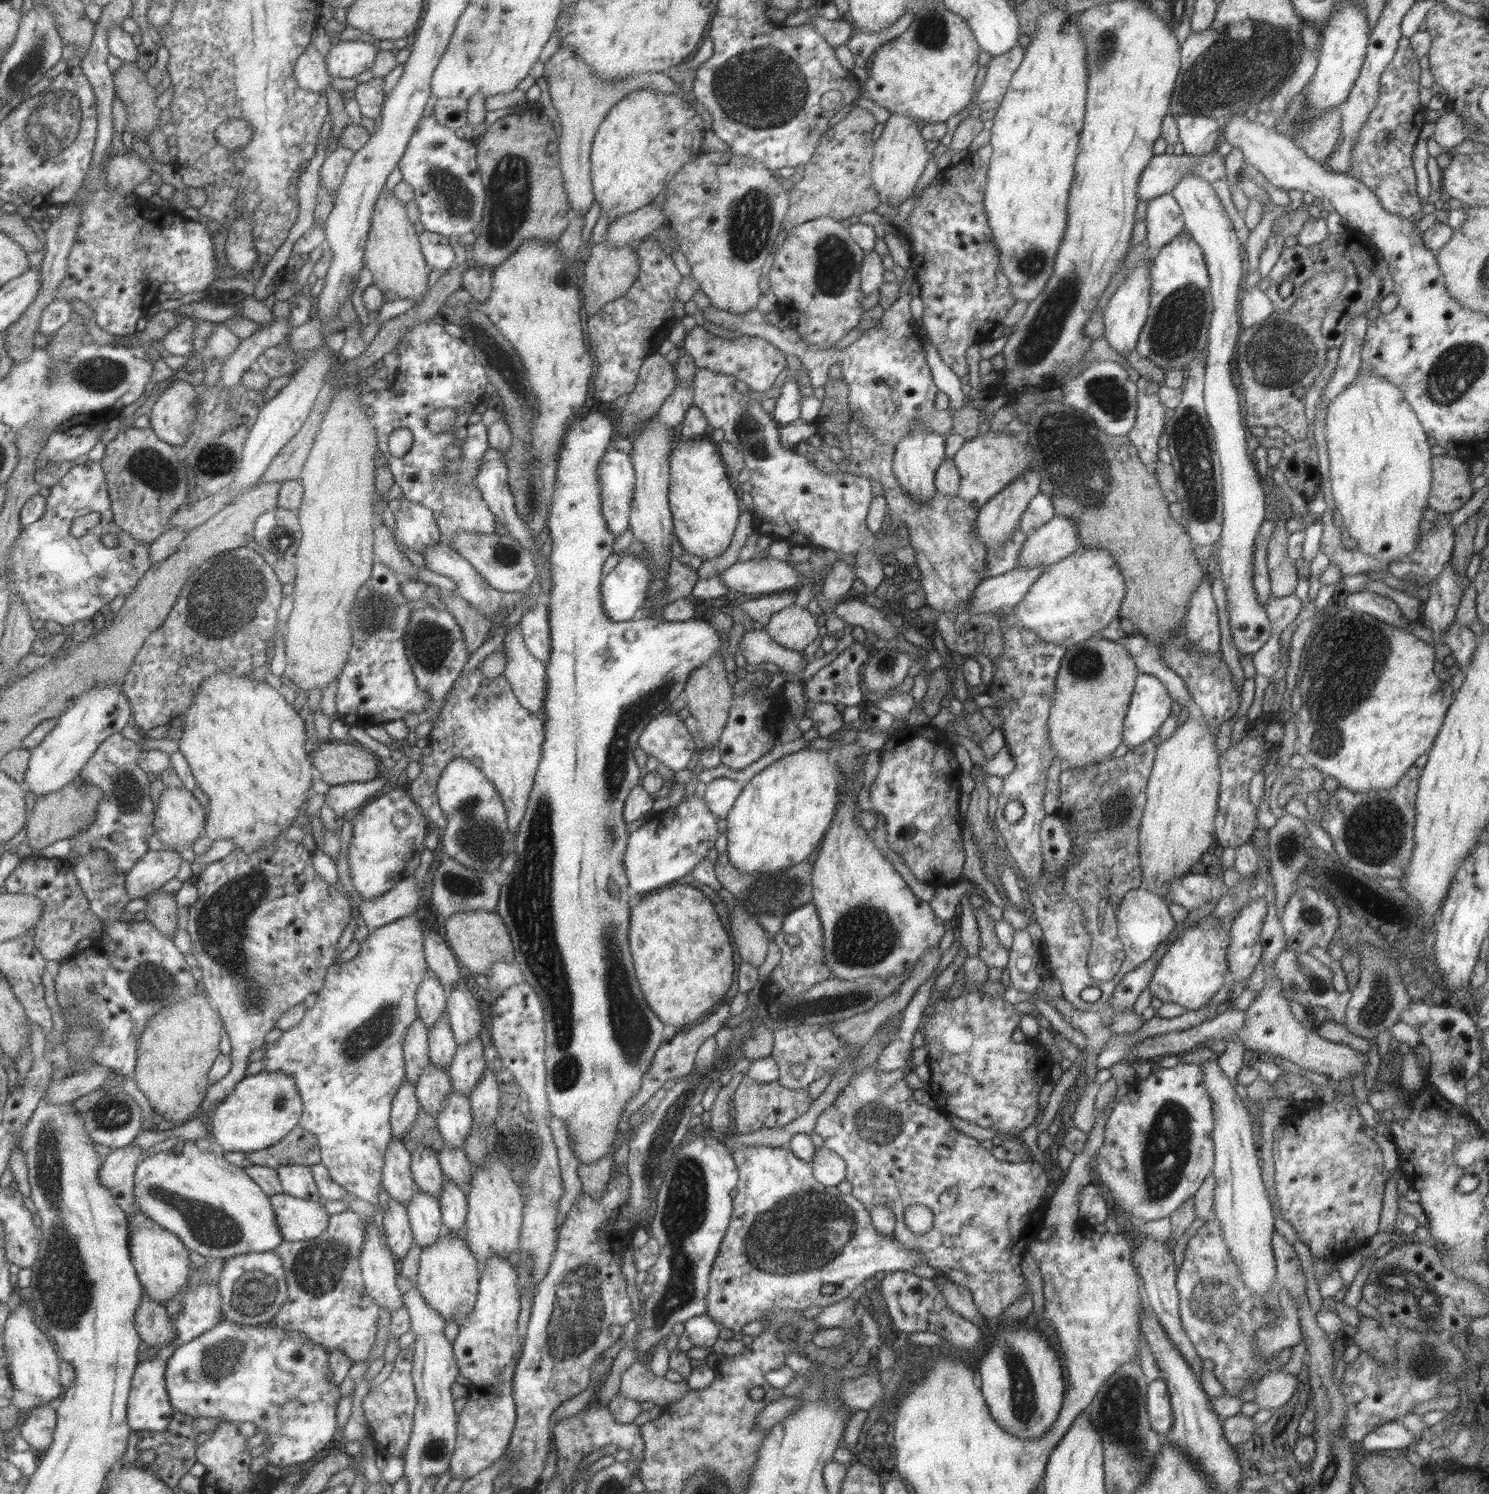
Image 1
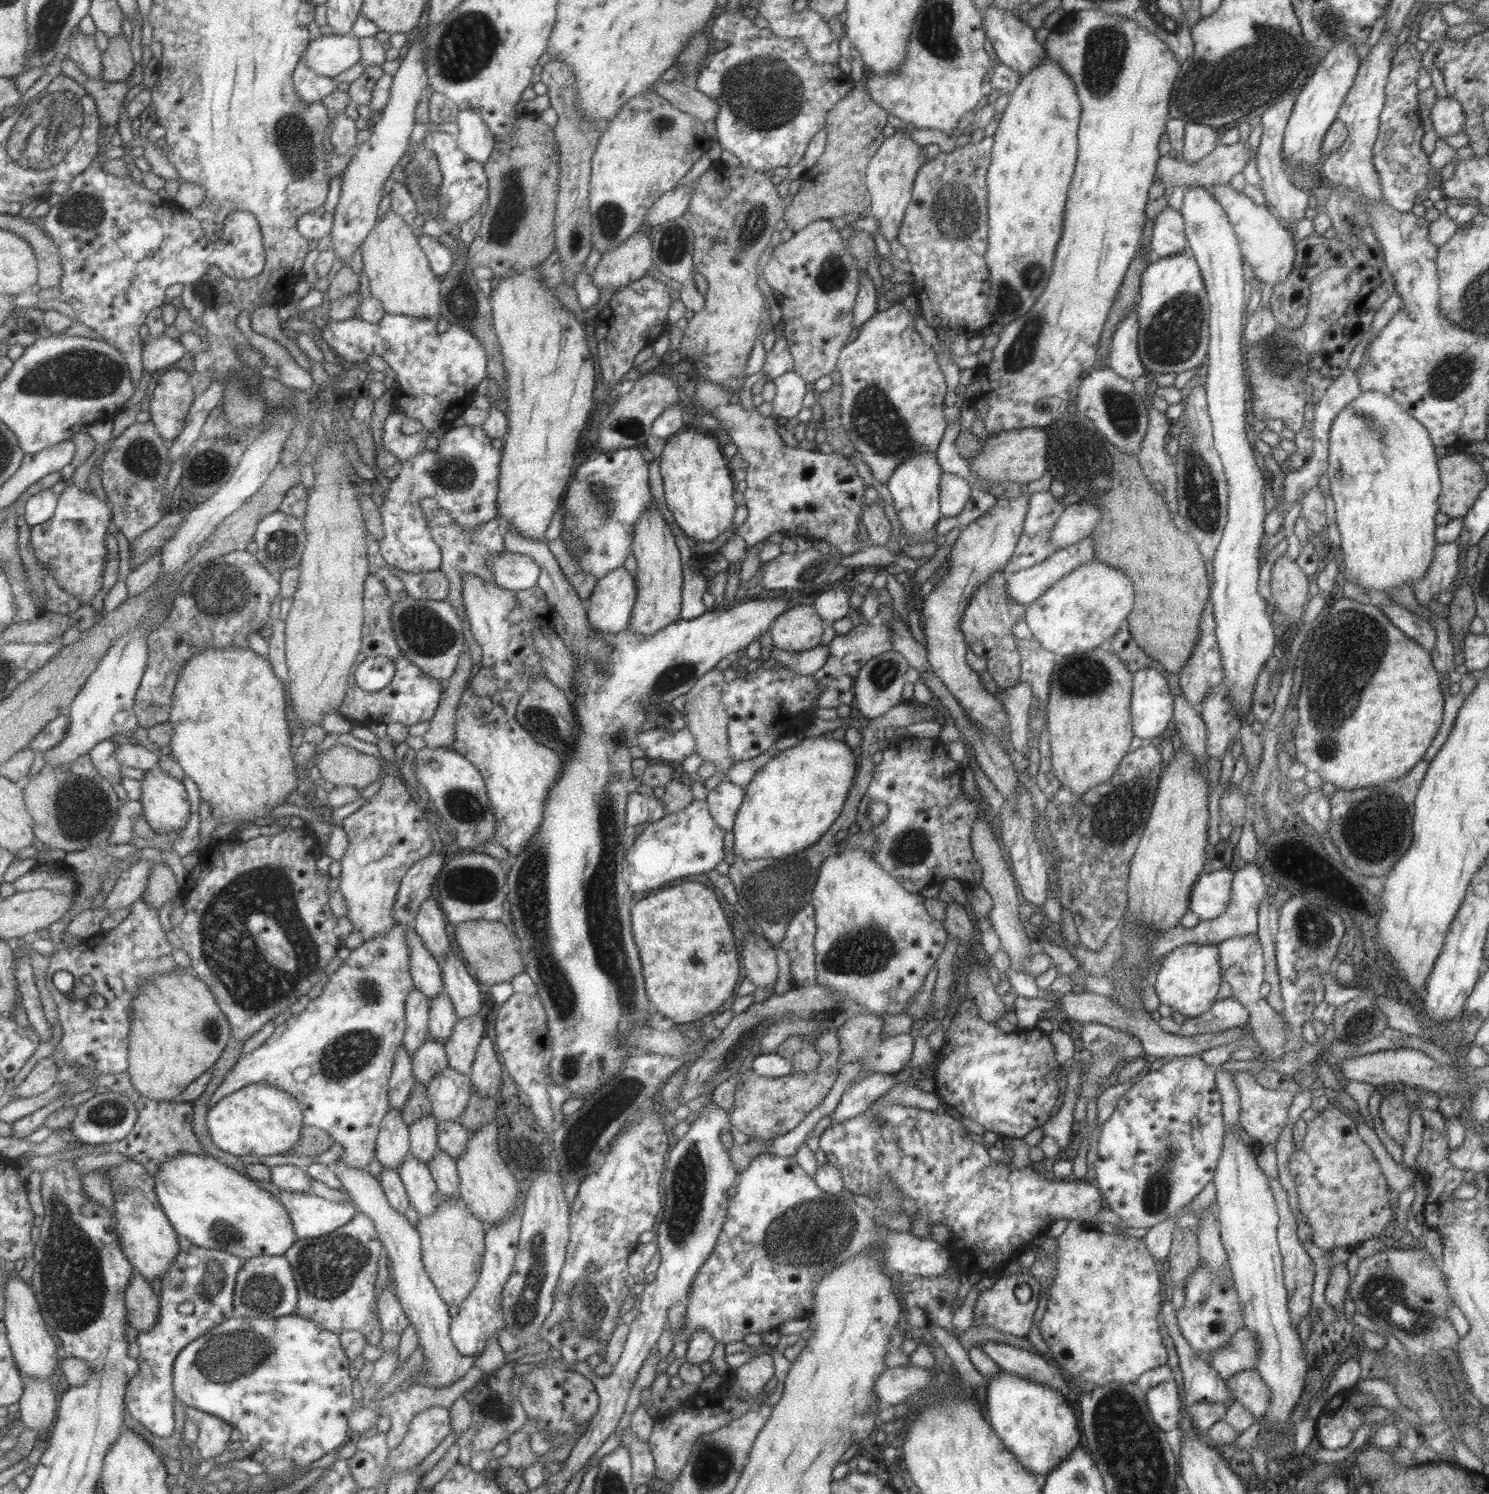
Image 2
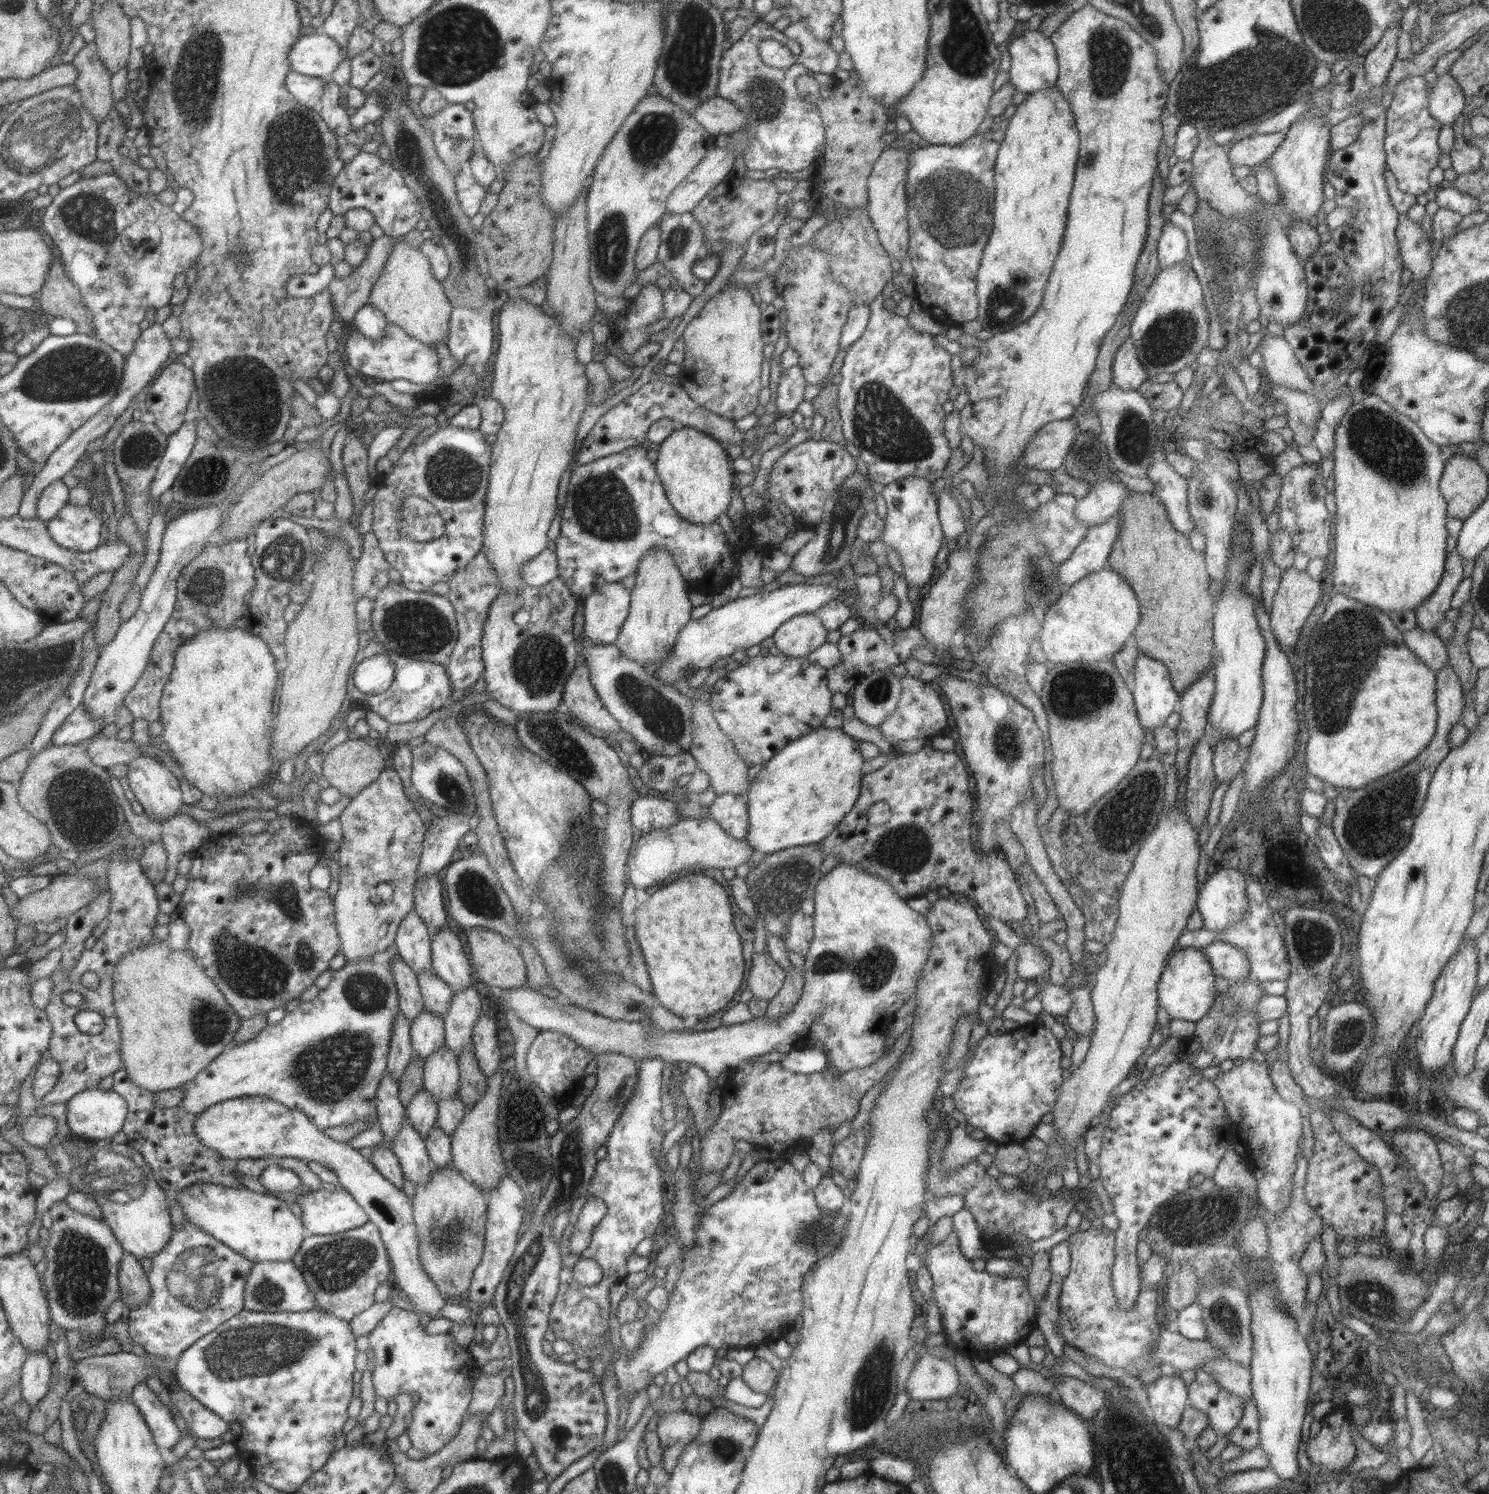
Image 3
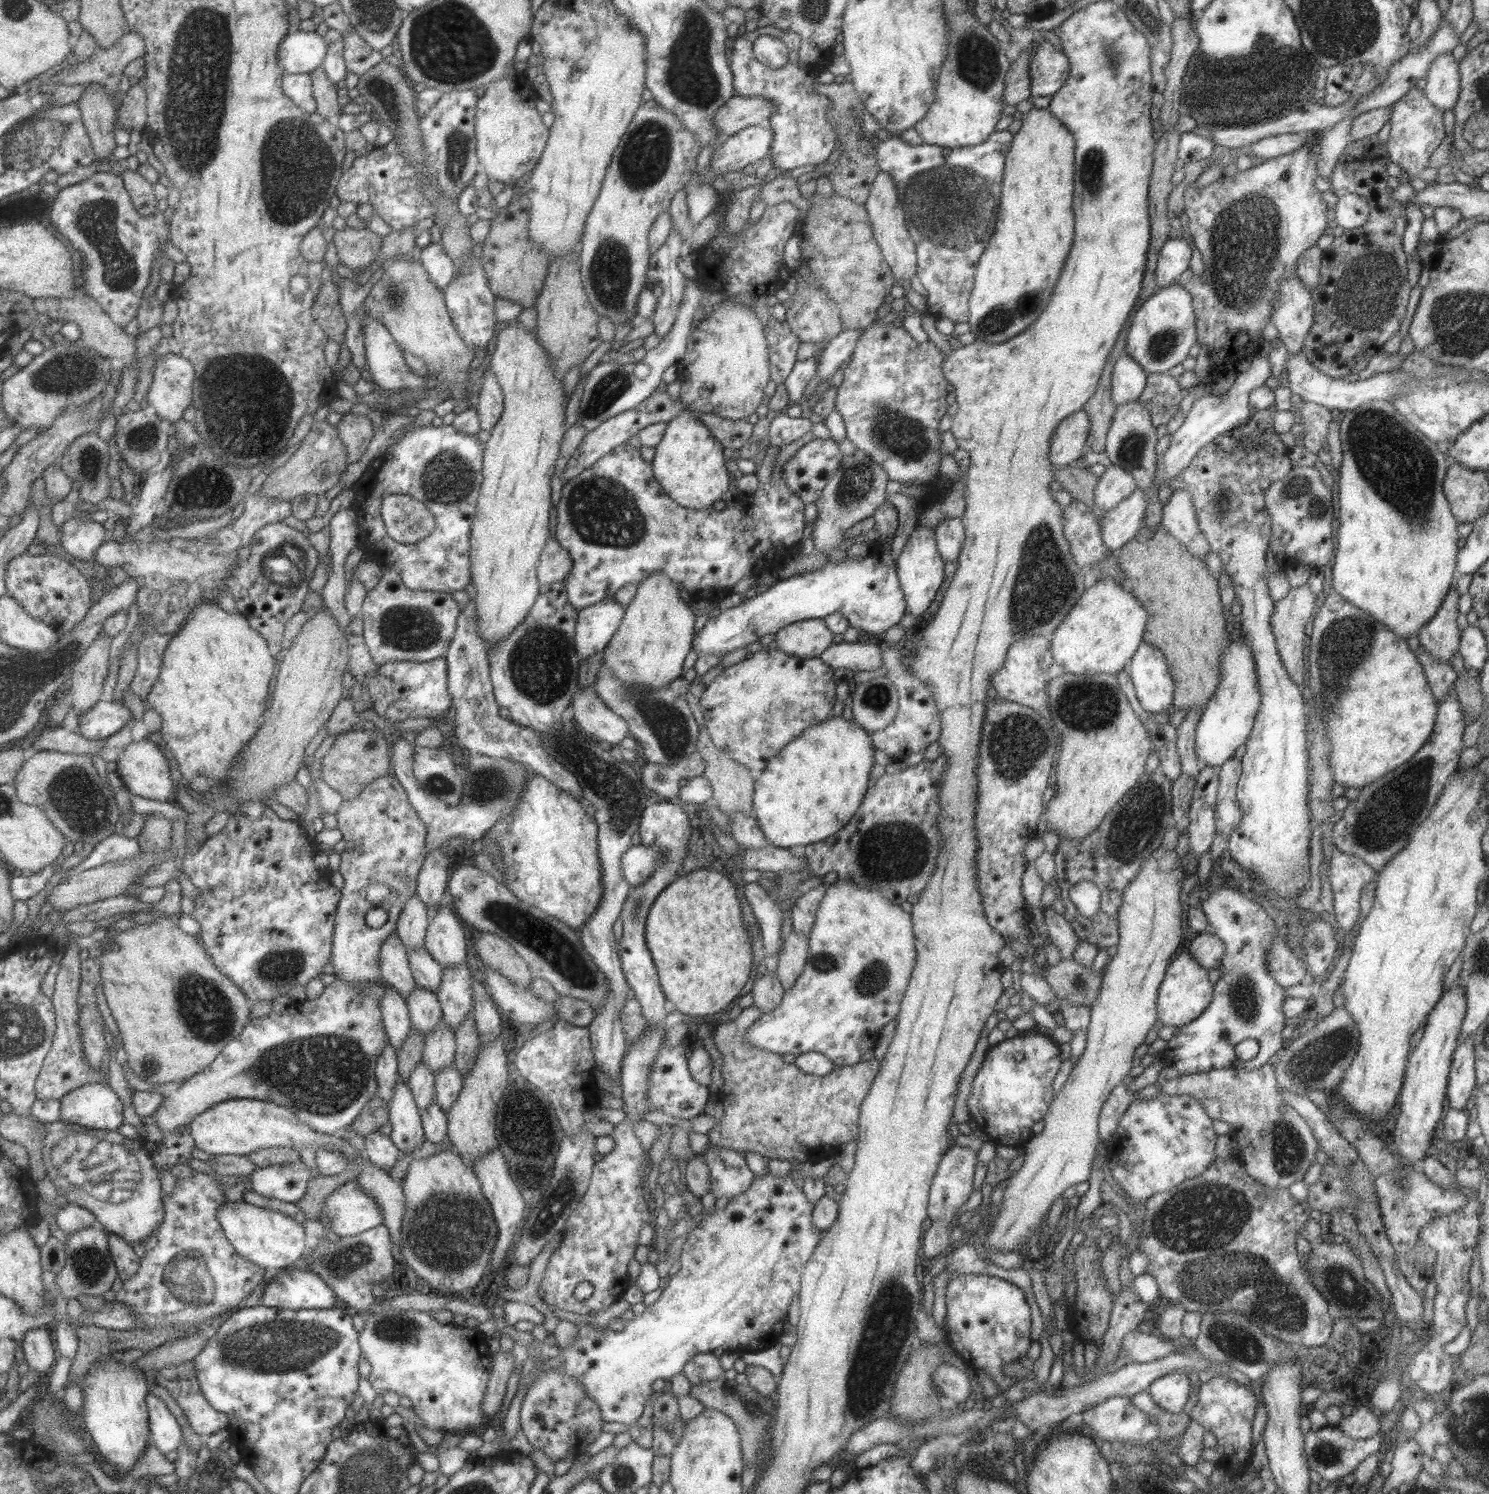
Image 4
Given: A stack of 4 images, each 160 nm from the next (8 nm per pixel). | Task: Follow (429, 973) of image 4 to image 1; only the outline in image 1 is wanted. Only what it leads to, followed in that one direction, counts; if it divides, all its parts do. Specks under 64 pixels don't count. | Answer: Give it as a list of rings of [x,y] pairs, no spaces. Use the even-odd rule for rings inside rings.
[[[444,1013],[427,1029],[428,1062],[439,1068],[448,1068],[456,1051],[456,1042]]]

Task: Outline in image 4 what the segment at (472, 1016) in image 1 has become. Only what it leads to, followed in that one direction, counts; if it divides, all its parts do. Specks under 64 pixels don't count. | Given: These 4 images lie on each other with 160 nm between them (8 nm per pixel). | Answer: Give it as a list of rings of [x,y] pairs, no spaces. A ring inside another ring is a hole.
[[[446,901],[437,908],[430,911],[430,923],[424,936],[424,949],[436,960],[443,968],[455,966],[465,962],[465,936],[461,928],[461,920],[455,916],[450,904]]]

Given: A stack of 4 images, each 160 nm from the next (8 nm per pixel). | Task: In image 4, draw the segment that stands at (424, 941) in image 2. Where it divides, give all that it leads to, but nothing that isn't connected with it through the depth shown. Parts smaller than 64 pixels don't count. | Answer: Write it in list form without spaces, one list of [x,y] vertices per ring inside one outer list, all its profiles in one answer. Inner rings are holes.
[[[443,850],[426,853],[416,879],[416,897],[429,911],[447,901],[447,878],[449,862]]]

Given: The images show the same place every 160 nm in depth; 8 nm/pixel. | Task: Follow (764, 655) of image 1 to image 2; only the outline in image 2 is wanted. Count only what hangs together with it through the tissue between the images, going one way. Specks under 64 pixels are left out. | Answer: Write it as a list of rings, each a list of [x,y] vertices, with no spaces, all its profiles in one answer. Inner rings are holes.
[[[775,645],[769,650],[769,657],[775,659],[776,663],[801,676],[813,675],[823,667],[827,656],[829,656],[828,646],[819,645],[809,650],[803,649],[801,652],[781,650]]]

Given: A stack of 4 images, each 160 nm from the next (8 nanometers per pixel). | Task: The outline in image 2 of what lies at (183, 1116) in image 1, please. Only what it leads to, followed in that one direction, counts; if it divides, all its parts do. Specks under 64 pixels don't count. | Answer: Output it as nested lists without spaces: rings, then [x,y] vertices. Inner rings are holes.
[[[180,967],[180,972],[170,972],[170,974],[162,974],[161,976],[154,976],[152,980],[146,980],[138,988],[138,998],[134,1000],[134,1012],[132,1012],[132,1031],[130,1032],[130,1067],[129,1074],[131,1074],[134,1090],[155,1101],[174,1101],[177,1096],[181,1095],[187,1086],[191,1085],[199,1076],[202,1076],[210,1067],[217,1062],[219,1054],[223,1052],[226,1043],[230,1039],[230,1026],[227,1017],[223,1011],[215,1004],[215,997],[209,992],[205,983],[195,977],[190,971],[184,970]]]

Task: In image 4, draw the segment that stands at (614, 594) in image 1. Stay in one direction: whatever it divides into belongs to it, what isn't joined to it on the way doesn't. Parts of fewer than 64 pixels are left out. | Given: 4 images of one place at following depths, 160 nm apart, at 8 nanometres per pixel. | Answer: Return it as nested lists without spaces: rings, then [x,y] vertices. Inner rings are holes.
[[[613,598],[578,610],[574,647],[579,660],[591,657],[607,647],[619,627],[623,614],[623,606]]]

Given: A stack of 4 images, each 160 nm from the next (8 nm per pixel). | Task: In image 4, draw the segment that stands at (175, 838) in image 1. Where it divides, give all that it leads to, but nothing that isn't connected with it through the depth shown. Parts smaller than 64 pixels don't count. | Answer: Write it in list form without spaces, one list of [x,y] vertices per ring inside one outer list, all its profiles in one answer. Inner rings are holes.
[[[146,738],[131,742],[119,755],[117,772],[133,795],[169,802],[173,782],[169,778],[169,768],[163,755]]]

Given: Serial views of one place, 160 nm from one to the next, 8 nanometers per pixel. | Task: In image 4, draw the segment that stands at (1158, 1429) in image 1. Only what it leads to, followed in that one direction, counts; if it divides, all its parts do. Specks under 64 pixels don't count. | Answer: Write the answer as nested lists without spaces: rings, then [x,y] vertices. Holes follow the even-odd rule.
[[[1173,1371],[1155,1379],[1146,1391],[1165,1412],[1181,1413],[1188,1398],[1189,1384],[1191,1382],[1186,1373]]]

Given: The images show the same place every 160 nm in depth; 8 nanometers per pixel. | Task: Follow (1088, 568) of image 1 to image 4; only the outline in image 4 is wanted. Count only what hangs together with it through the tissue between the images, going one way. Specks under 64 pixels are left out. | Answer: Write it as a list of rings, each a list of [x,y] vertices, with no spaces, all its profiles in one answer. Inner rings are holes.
[[[1101,578],[1077,598],[1067,616],[1059,622],[1049,641],[1048,651],[1053,663],[1061,665],[1069,674],[1113,676],[1127,669],[1135,649],[1143,642],[1146,622],[1145,610],[1131,594],[1127,594],[1115,580]]]

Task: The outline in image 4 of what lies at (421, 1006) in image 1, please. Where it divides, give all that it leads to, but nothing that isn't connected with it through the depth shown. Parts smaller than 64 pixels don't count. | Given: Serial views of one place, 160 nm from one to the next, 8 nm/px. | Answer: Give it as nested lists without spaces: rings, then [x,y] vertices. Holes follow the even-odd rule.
[[[414,894],[403,906],[394,932],[407,953],[424,946],[430,911]]]

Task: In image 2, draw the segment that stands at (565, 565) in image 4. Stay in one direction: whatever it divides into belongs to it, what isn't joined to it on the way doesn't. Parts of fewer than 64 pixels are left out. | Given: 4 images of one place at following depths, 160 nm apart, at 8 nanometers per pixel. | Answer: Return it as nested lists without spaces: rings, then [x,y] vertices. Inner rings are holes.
[[[507,549],[495,553],[486,563],[492,581],[507,591],[535,586],[540,573],[540,568],[528,556]]]

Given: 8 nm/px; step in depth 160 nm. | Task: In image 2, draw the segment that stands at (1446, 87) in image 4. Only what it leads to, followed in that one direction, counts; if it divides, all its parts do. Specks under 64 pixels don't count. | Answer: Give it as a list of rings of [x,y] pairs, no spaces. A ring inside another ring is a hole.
[[[1450,96],[1437,97],[1430,109],[1430,118],[1435,135],[1447,139],[1461,131],[1465,116],[1462,106]]]

